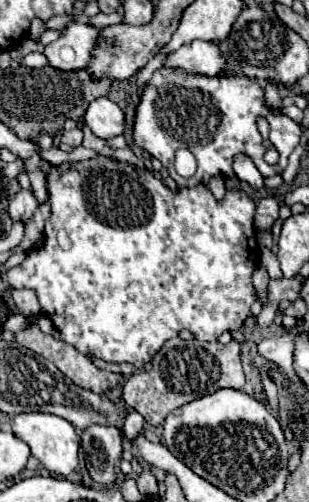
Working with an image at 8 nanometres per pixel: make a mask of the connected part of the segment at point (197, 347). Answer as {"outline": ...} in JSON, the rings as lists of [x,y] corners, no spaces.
{"outline":[[[179,337],[169,339],[159,353],[153,357],[153,369],[133,373],[127,383],[123,385],[123,401],[139,411],[147,423],[153,427],[161,425],[165,417],[175,411],[177,407],[199,399],[201,395],[209,395],[219,389],[243,389],[245,387],[245,373],[239,359],[239,341],[229,341],[221,345],[219,341],[205,343],[205,341],[183,341]]]}

